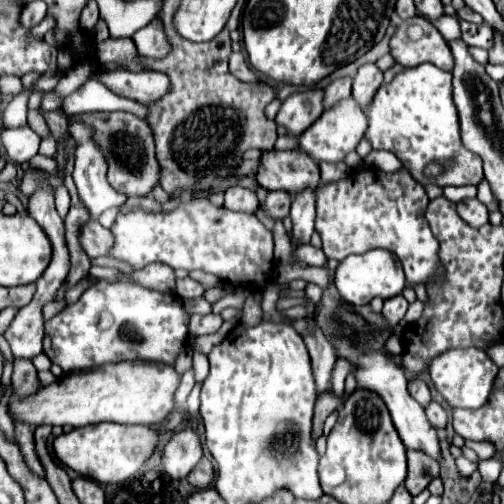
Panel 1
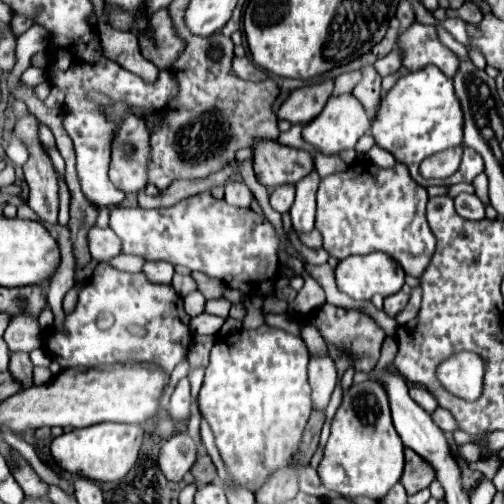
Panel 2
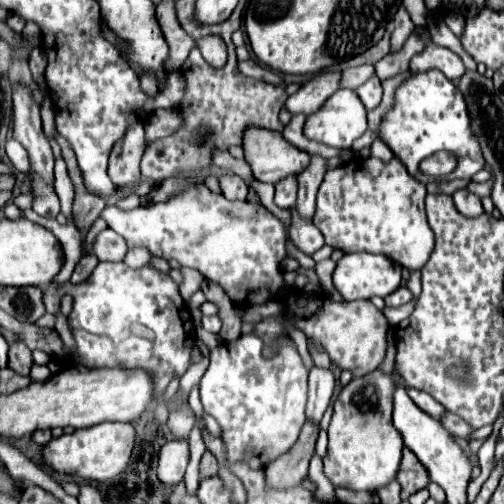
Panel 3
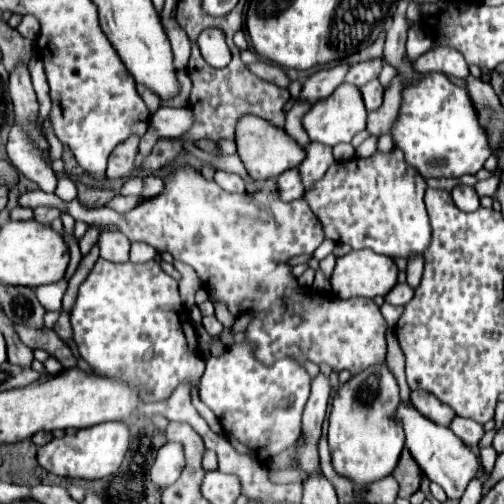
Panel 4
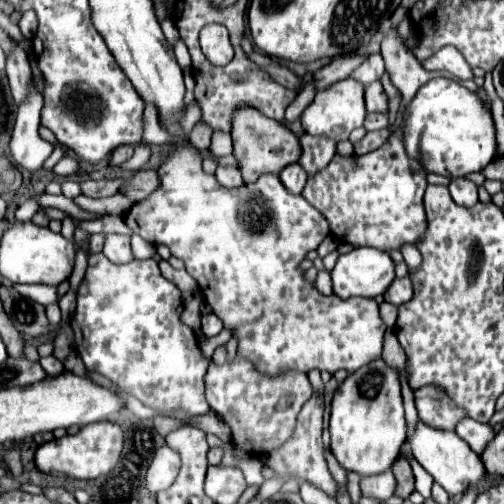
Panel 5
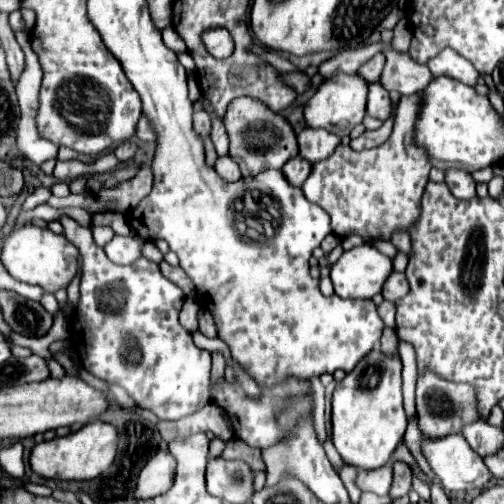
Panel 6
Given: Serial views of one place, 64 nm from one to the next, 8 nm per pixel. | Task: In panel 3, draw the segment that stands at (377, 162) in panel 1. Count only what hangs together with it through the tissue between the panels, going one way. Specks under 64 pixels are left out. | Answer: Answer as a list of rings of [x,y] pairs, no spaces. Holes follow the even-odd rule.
[[[376,138],[374,140],[374,144],[370,146],[370,156],[374,156],[374,158],[380,158],[382,162],[388,162],[390,158],[394,158],[394,154],[392,154],[392,150],[380,140],[380,138]]]

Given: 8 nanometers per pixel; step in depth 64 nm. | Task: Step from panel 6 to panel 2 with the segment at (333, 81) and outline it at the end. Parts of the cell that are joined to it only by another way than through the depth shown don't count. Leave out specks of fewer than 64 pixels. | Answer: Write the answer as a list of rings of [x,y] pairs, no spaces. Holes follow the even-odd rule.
[[[342,94],[342,96],[332,96],[326,102],[324,112],[320,112],[320,116],[316,116],[316,120],[312,120],[312,124],[304,126],[302,138],[310,146],[314,146],[320,154],[324,154],[324,156],[336,156],[342,150],[354,148],[356,142],[360,140],[360,136],[364,136],[368,130],[370,130],[370,118],[366,116],[364,106],[354,96]]]

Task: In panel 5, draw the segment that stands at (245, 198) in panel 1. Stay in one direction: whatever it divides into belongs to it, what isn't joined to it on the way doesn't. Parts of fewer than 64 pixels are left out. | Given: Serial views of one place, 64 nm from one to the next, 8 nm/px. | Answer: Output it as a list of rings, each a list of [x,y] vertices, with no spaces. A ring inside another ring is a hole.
[[[226,166],[216,168],[216,180],[226,188],[238,188],[244,184],[238,168],[226,168]]]

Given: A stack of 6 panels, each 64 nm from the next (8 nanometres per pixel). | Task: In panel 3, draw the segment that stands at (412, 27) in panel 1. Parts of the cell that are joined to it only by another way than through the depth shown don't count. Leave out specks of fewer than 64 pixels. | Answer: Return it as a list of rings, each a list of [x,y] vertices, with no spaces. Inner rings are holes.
[[[432,40],[426,42],[424,50],[420,54],[416,54],[410,60],[410,72],[426,72],[430,68],[438,68],[440,72],[444,72],[446,78],[450,80],[458,80],[464,74],[464,64],[462,60],[448,48],[442,48],[438,44],[434,44]]]

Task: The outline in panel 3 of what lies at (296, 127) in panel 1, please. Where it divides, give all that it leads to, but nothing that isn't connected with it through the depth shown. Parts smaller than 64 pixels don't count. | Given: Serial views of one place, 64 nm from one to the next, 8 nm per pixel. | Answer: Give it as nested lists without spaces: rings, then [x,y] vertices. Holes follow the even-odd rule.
[[[326,72],[326,74],[312,78],[304,86],[300,86],[298,92],[288,96],[286,110],[292,116],[296,116],[296,114],[310,116],[310,114],[318,112],[322,108],[322,104],[338,90],[338,82],[340,82],[338,72]]]

